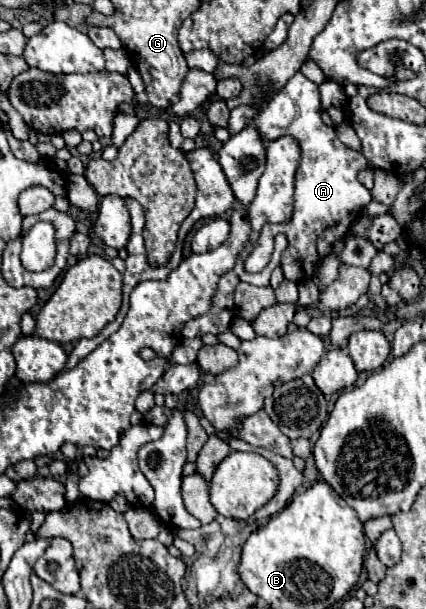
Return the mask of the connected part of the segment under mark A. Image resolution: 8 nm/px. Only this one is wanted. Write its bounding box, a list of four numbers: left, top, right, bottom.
[252,72,372,284]

